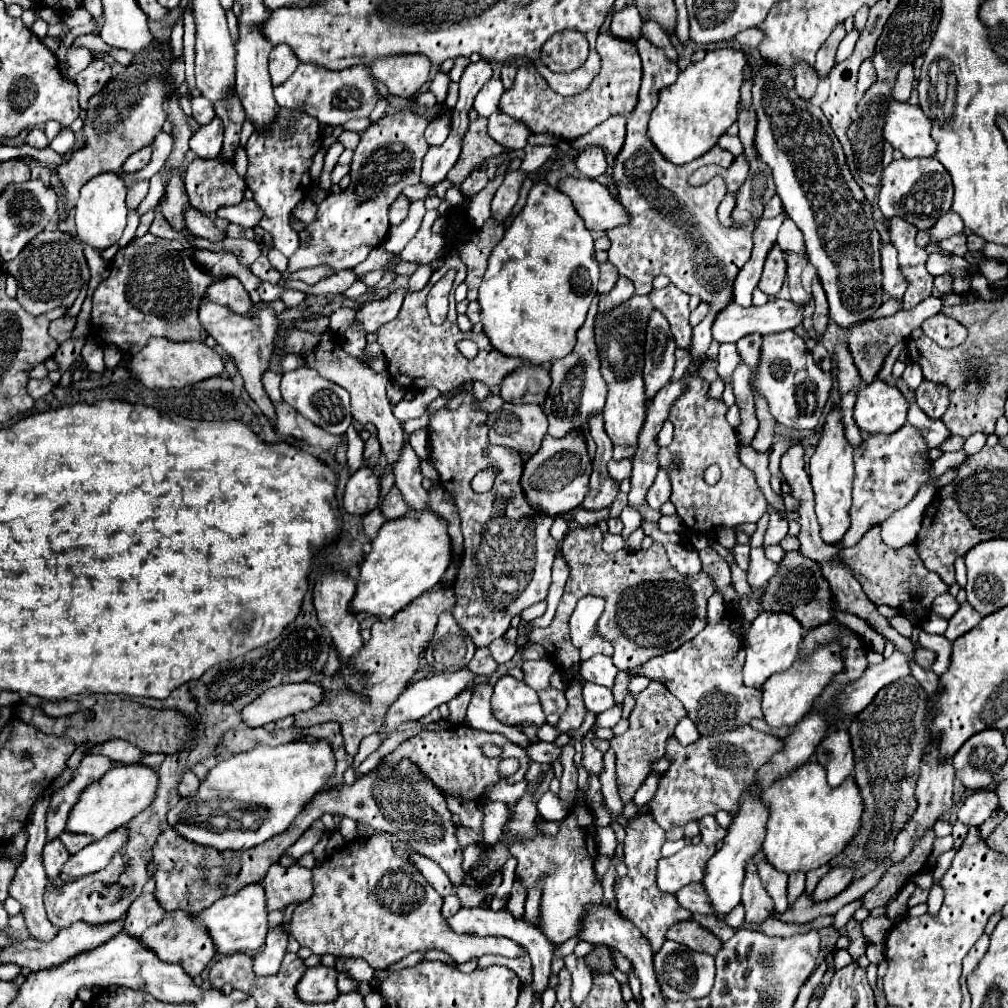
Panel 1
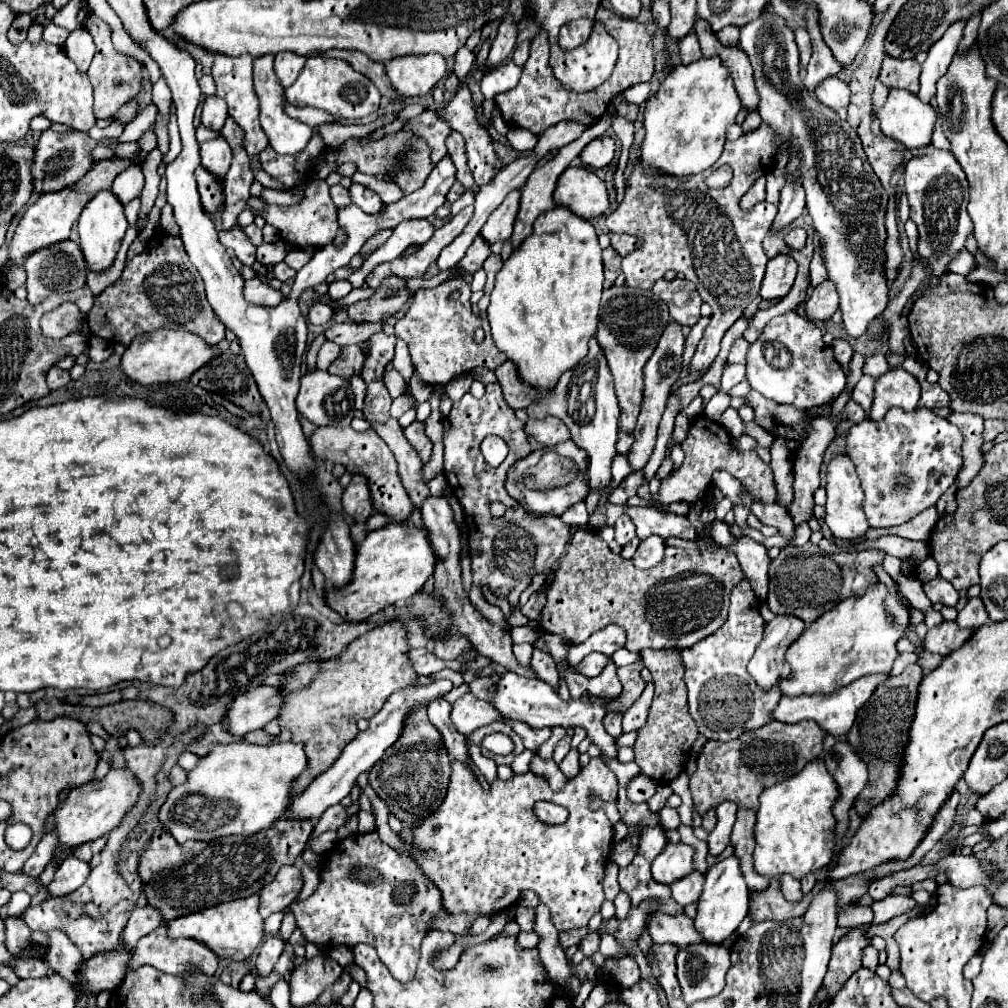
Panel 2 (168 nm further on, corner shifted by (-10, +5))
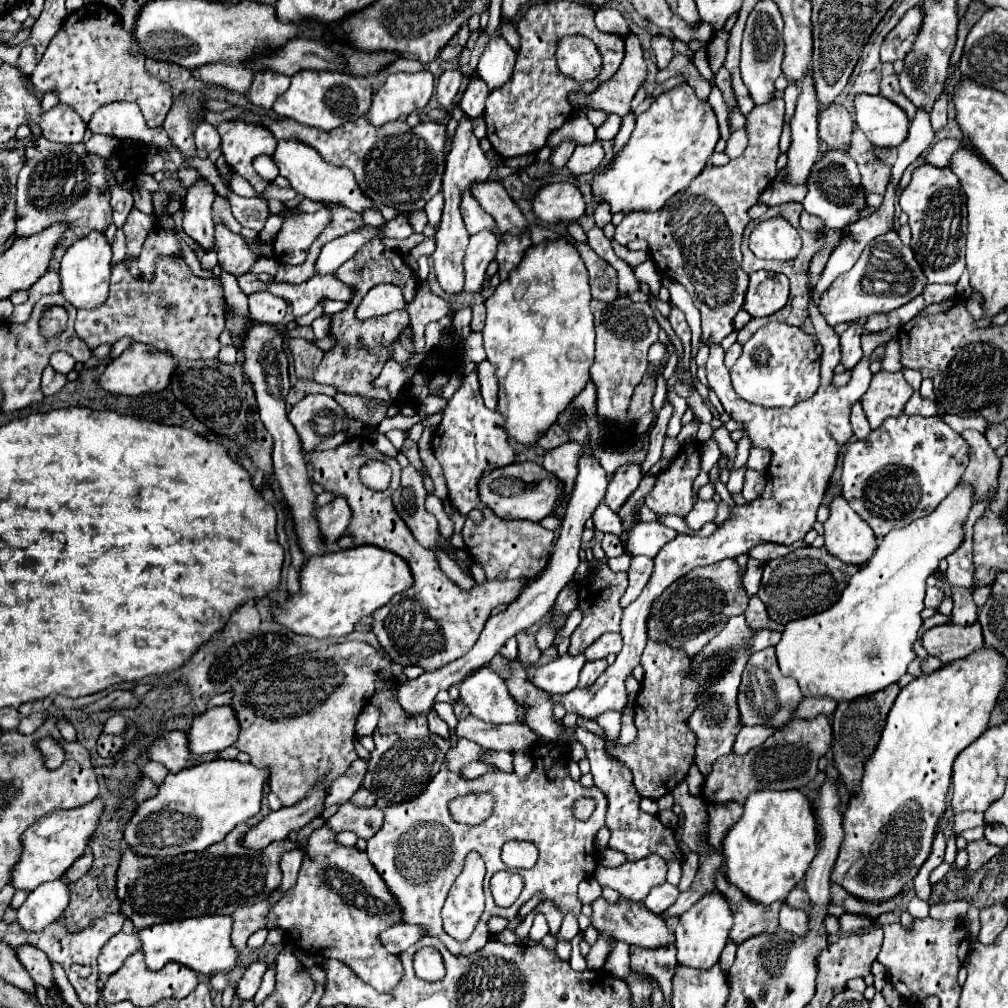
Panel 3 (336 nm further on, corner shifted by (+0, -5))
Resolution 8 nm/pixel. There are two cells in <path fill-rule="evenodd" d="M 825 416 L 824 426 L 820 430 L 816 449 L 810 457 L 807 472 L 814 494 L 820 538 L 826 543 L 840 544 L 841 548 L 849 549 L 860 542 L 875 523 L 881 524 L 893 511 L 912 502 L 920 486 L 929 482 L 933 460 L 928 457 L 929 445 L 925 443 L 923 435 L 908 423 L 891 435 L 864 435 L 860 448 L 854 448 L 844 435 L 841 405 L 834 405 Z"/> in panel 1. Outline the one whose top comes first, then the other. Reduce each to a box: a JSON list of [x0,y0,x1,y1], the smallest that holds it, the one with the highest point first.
[[808,405,855,544],[840,423,933,548]]

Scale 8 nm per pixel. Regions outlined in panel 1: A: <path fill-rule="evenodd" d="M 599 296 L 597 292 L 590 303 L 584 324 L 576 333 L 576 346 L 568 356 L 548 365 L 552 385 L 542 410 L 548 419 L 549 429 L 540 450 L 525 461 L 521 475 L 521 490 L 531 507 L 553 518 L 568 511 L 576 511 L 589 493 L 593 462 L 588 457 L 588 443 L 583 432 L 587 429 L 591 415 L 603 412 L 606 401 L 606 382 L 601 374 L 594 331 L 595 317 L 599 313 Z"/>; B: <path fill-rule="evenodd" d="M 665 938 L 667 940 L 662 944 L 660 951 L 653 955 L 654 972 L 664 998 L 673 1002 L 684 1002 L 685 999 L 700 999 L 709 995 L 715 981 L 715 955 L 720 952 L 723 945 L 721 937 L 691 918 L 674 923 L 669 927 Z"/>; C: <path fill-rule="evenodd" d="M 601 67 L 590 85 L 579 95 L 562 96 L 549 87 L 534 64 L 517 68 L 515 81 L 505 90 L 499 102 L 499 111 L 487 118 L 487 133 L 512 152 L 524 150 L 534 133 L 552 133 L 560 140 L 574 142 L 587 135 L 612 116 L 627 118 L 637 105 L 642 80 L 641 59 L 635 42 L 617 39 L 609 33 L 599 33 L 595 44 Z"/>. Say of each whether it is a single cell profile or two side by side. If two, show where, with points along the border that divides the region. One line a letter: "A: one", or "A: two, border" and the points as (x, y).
A: two, border (582, 432), (576, 429), (569, 430), (560, 437), (546, 434)
B: two, border (667, 940), (671, 939), (681, 942), (693, 950), (706, 952), (714, 957)
C: two, border (499, 110), (519, 120), (531, 133)

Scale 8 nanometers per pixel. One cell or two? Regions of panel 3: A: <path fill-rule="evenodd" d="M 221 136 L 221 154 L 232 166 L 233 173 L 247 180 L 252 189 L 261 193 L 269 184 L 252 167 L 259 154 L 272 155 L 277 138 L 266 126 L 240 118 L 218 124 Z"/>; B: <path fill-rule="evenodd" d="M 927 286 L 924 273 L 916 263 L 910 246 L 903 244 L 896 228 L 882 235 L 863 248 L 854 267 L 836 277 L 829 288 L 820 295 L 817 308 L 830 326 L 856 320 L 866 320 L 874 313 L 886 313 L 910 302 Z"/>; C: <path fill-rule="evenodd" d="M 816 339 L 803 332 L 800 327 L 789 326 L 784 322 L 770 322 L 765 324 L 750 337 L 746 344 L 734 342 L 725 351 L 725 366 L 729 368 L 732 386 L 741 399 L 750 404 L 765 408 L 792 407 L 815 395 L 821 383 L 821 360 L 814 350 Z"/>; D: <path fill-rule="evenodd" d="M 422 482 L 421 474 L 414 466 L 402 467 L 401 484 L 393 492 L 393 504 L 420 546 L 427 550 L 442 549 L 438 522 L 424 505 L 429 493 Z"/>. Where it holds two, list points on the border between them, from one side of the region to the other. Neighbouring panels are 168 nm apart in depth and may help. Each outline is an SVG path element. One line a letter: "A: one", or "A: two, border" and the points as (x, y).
A: one
B: one
C: two, border (743, 345), (742, 351), (731, 366), (731, 369)
D: one

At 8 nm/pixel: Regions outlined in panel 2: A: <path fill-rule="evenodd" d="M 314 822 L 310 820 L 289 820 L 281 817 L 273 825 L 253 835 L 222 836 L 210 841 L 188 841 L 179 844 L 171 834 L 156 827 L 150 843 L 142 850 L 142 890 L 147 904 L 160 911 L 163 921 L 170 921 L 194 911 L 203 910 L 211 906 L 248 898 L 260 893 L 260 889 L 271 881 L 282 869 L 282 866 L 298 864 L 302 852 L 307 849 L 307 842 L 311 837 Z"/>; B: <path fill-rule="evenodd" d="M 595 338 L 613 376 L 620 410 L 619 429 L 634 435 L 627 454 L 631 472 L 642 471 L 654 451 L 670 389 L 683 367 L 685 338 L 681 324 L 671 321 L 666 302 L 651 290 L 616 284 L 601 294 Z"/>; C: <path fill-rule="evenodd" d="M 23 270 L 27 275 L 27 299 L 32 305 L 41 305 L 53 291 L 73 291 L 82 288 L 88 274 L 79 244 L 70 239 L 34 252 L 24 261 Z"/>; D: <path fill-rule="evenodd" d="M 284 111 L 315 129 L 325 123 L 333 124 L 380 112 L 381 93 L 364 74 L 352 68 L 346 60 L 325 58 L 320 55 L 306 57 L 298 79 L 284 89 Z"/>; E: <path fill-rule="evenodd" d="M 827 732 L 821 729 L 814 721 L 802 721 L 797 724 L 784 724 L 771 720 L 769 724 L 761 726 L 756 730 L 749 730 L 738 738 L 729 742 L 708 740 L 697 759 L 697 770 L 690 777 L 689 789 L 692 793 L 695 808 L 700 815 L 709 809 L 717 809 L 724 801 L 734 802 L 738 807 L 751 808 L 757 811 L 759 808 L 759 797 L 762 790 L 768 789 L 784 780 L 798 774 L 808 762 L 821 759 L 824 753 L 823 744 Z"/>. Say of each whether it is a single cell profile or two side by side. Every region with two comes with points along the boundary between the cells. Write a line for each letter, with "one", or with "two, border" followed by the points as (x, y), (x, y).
A: one
B: two, border (671, 322), (662, 331), (643, 365), (644, 388), (633, 432)
C: one
D: two, border (285, 101), (299, 107), (312, 106), (322, 109), (334, 115), (340, 121)
E: one

